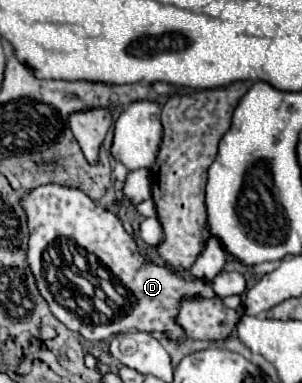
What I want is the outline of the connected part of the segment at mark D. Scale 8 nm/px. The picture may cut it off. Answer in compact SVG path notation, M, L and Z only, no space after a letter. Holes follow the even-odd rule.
M52 182L42 184L42 186L26 192L20 200L20 206L26 212L28 230L30 230L30 240L28 240L28 248L26 248L26 262L28 262L32 274L36 278L36 284L38 284L38 290L40 290L42 298L48 302L50 312L62 324L66 324L72 332L78 332L80 336L84 336L90 342L100 342L100 340L110 338L110 334L120 334L120 332L128 332L128 330L166 332L174 342L178 342L184 336L184 330L176 324L176 314L178 314L182 296L190 296L190 298L194 298L194 296L212 298L214 296L212 286L206 280L180 278L166 266L146 264L144 258L138 252L138 246L136 246L134 238L124 230L120 218L116 214L112 214L110 210L92 202L92 198L86 196L86 192L82 192L80 188L60 186L60 184L52 184ZM74 248L80 248L88 254L94 254L100 260L100 264L104 264L110 270L110 274L120 280L122 288L126 290L122 306L96 306L94 298L84 294L84 290L80 290L80 286L72 278Z

